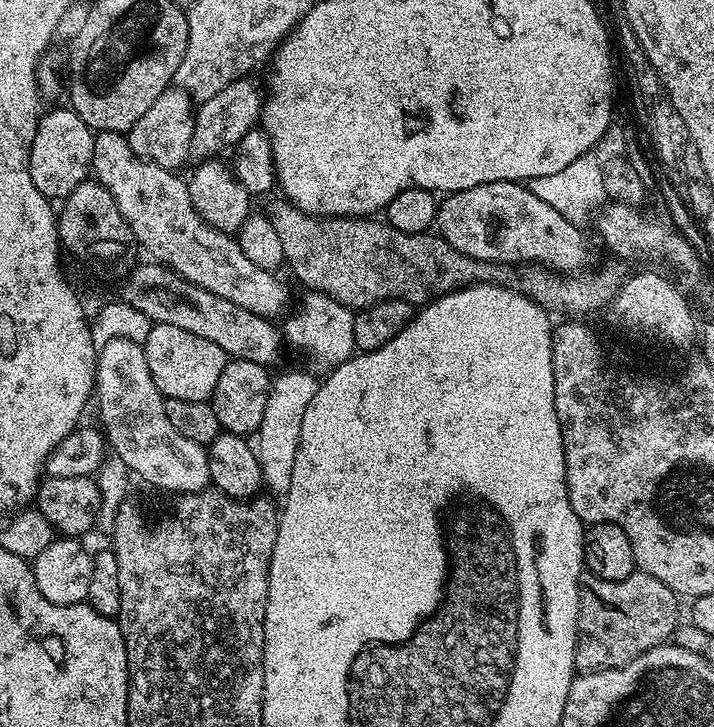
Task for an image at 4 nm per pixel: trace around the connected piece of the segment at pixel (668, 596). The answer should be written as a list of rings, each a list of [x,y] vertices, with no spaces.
[[[639,570],[632,572],[618,582],[610,582],[606,578],[598,578],[591,574],[581,575],[578,586],[578,618],[576,630],[581,637],[584,636],[605,656],[609,665],[624,664],[628,660],[638,658],[646,650],[665,643],[671,637],[678,617],[676,610],[677,593],[670,590],[658,578]]]

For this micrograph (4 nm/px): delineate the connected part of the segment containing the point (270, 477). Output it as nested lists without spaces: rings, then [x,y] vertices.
[[[284,372],[280,377],[277,375],[270,386],[266,414],[262,414],[262,426],[254,436],[254,451],[260,462],[263,487],[269,488],[267,491],[273,497],[283,498],[290,490],[294,454],[298,454],[298,442],[302,438],[302,418],[306,418],[306,406],[310,406],[317,387],[317,377],[306,372]]]

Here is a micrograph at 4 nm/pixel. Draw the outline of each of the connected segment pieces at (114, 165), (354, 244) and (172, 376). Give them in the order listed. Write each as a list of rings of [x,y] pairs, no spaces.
[[[96,132],[94,142],[94,158],[92,159],[91,175],[99,183],[110,190],[115,204],[119,208],[131,232],[136,238],[137,245],[151,255],[157,263],[169,267],[173,272],[179,273],[190,283],[210,290],[212,294],[226,298],[243,309],[250,310],[259,316],[274,318],[286,304],[288,292],[285,286],[275,277],[276,274],[269,269],[254,265],[246,254],[241,252],[239,241],[229,233],[220,232],[205,223],[200,215],[193,210],[190,200],[187,181],[178,177],[171,169],[158,166],[149,160],[143,160],[128,145],[127,135],[119,132]]]
[[[279,202],[266,212],[272,223],[278,242],[282,242],[284,264],[302,283],[305,289],[320,292],[334,298],[342,306],[353,310],[369,308],[383,300],[404,300],[413,306],[423,306],[447,292],[468,288],[471,284],[504,284],[505,265],[475,260],[450,246],[438,234],[431,231],[418,234],[402,234],[386,222],[380,224],[376,218],[321,218],[311,216],[287,202]]]
[[[153,324],[142,343],[146,366],[150,366],[150,378],[154,378],[154,386],[158,386],[164,397],[182,398],[182,402],[211,401],[218,377],[230,359],[222,346],[207,338],[198,338],[198,334],[190,334],[190,330],[165,324]]]

